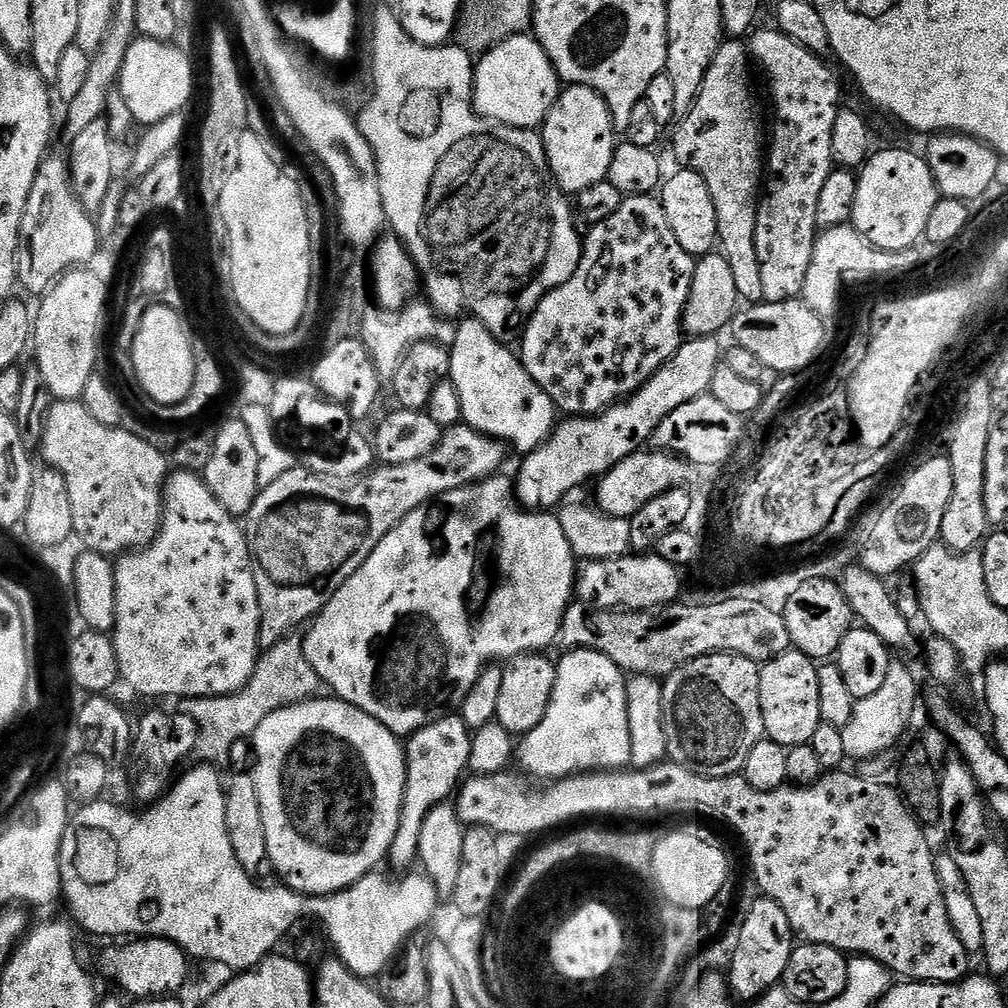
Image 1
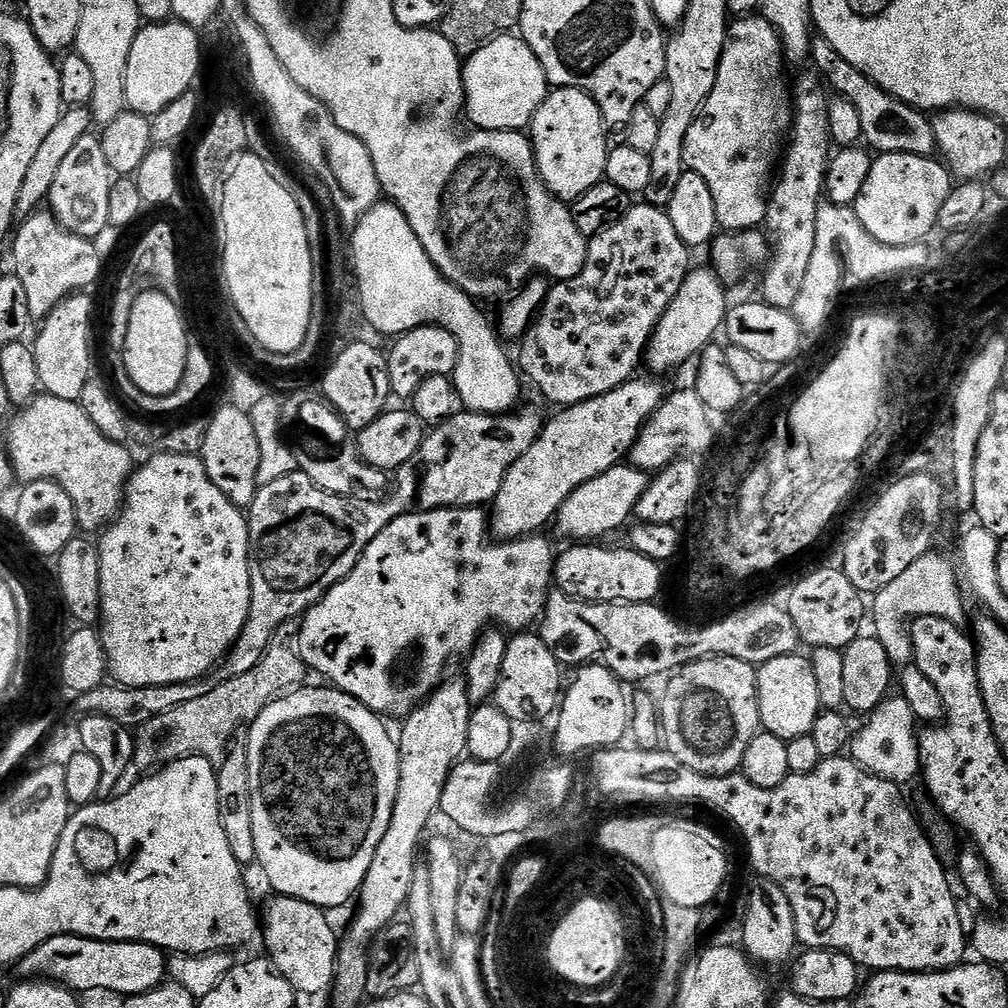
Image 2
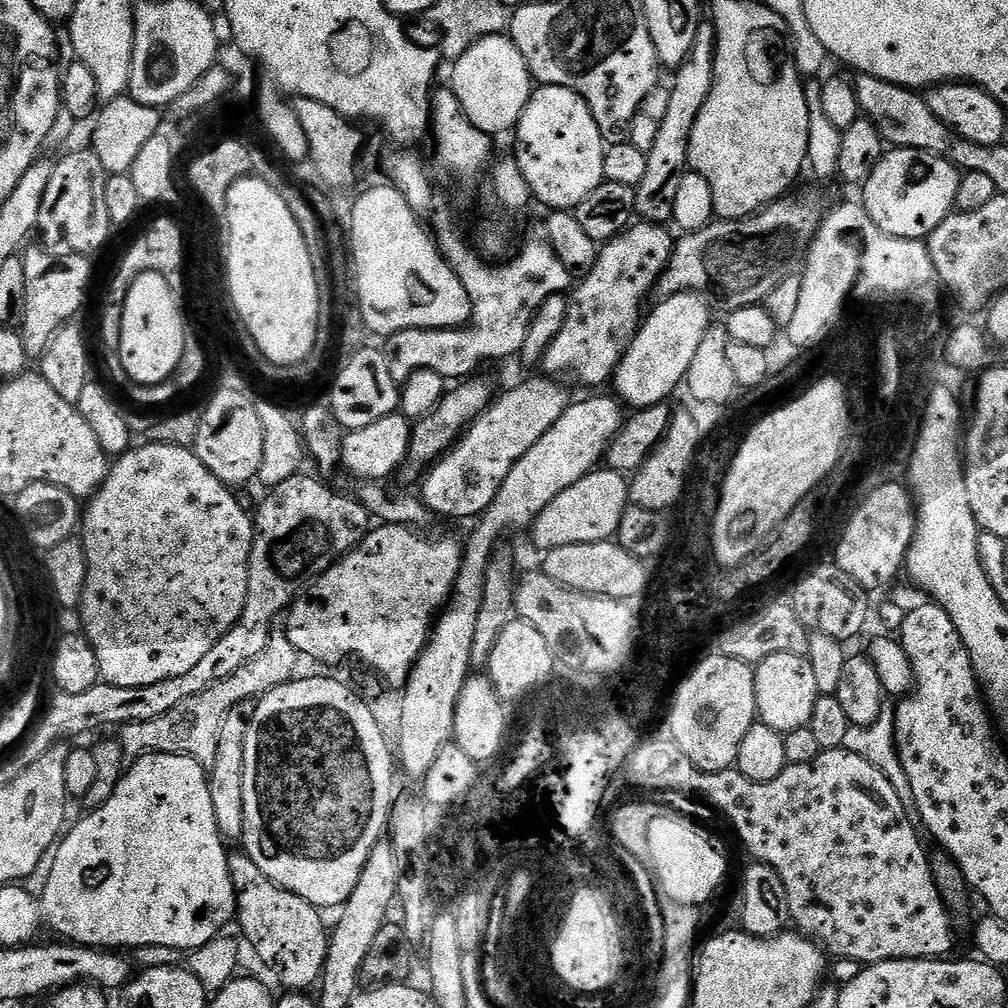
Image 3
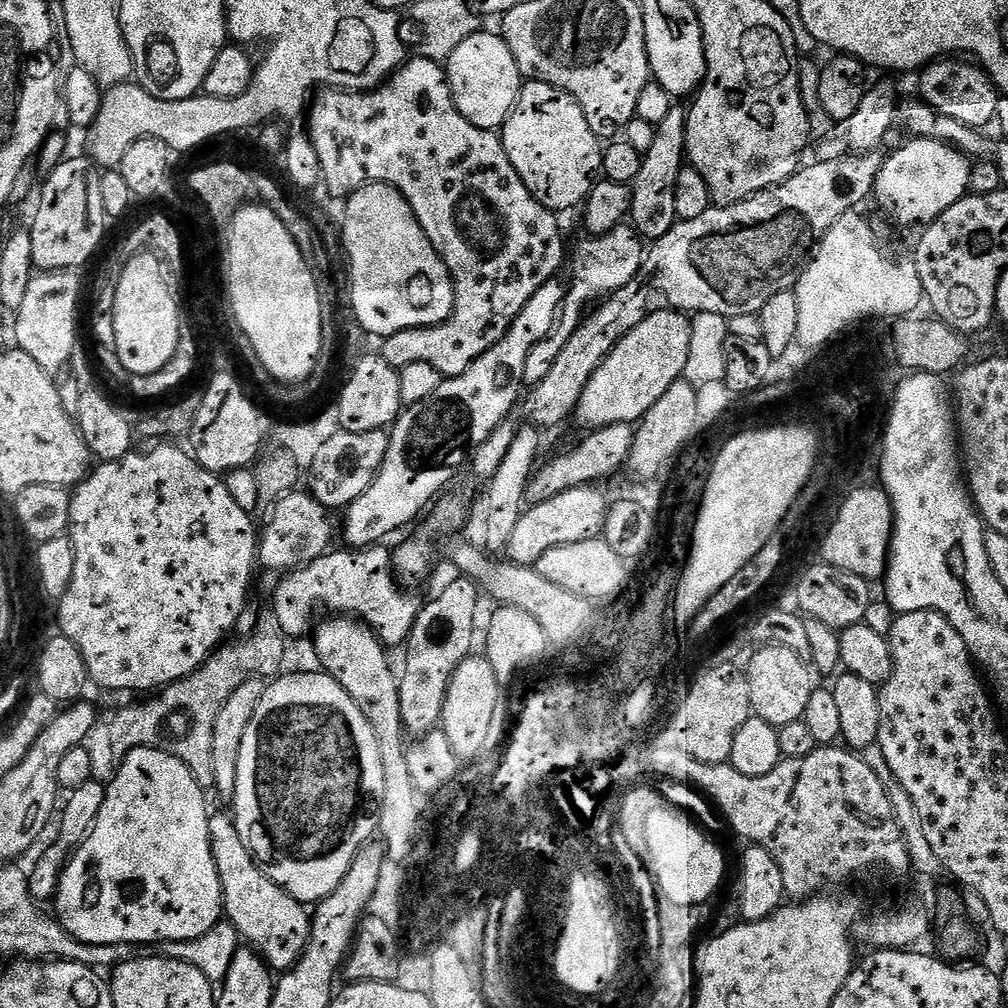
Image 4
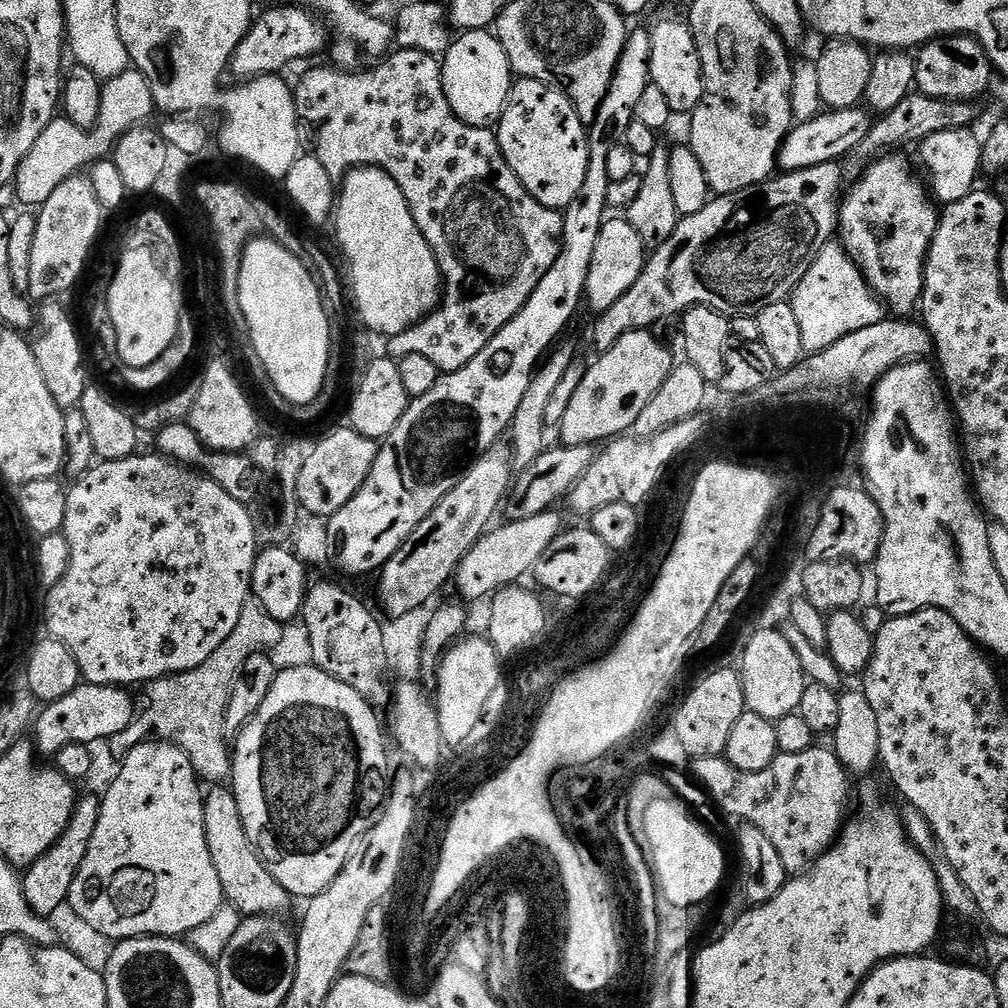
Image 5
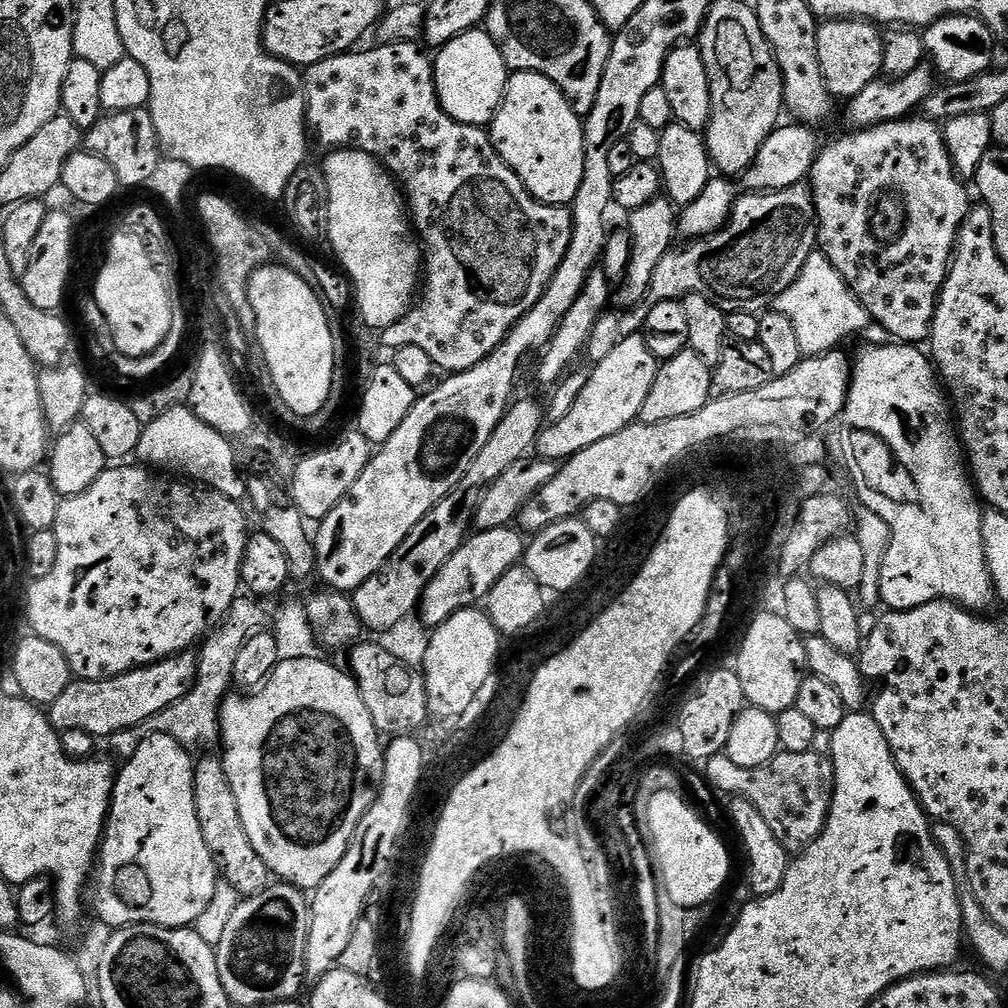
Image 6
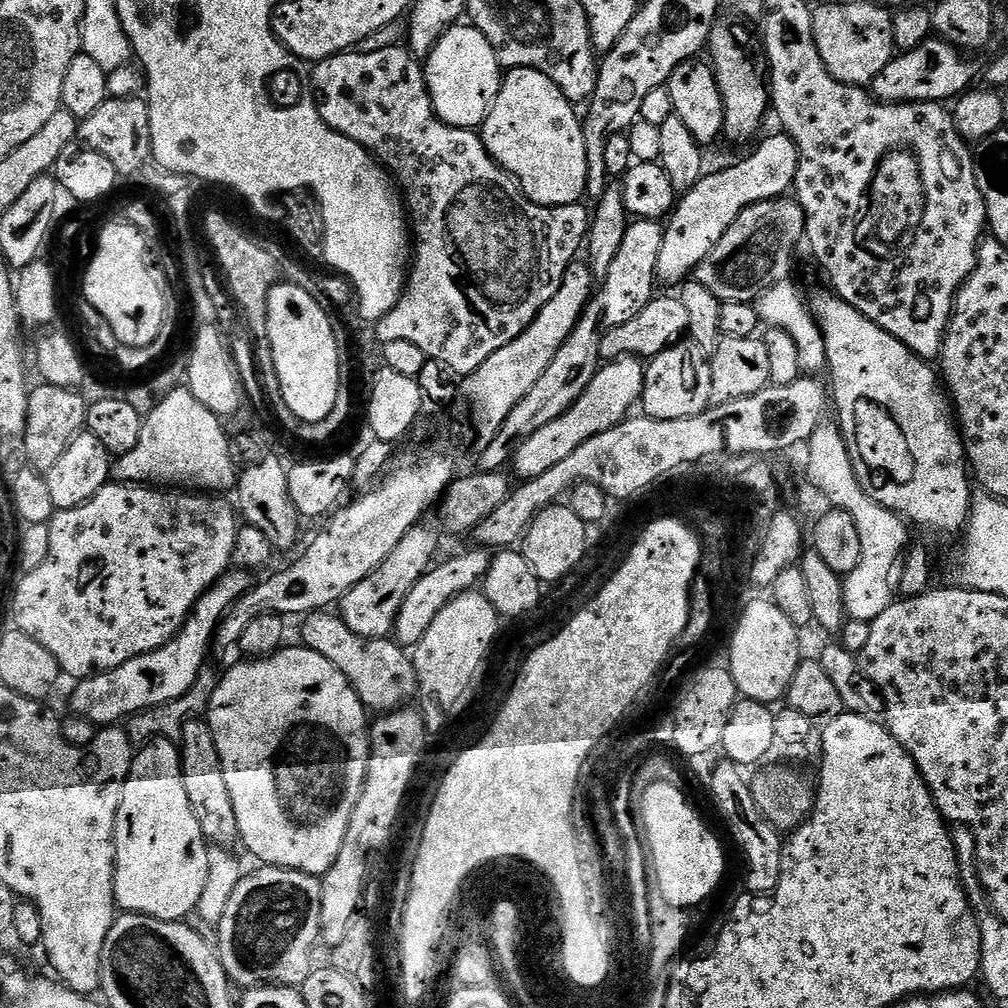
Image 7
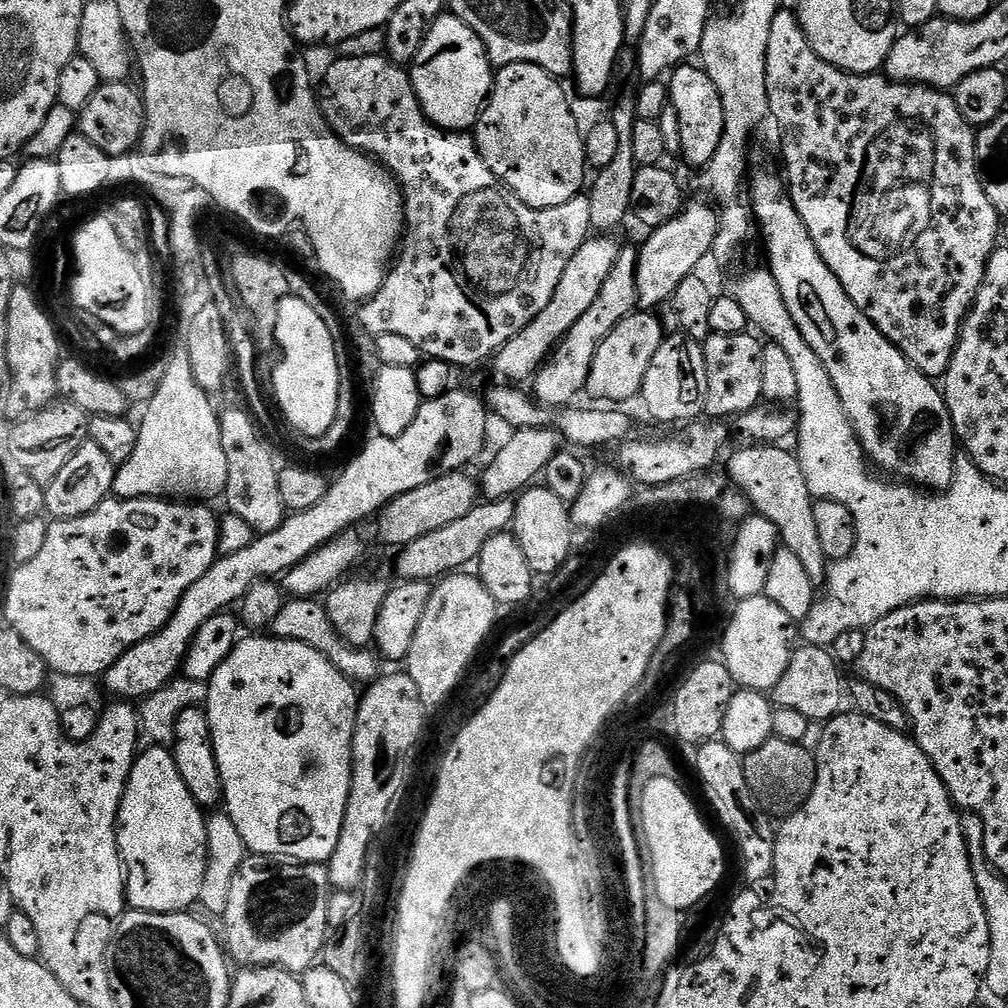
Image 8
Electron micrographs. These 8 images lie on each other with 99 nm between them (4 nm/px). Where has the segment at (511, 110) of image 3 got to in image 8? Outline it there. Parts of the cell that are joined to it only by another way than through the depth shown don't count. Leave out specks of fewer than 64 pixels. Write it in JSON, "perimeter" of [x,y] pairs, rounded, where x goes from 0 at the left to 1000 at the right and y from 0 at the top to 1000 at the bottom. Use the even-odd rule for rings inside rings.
{"perimeter":[[[447,14],[433,19],[431,26],[427,26],[427,30],[421,35],[419,50],[415,50],[415,54],[408,62],[407,74],[411,93],[430,123],[445,131],[471,128],[472,120],[476,118],[476,110],[479,109],[488,90],[490,68],[488,63],[484,61],[484,52],[480,49],[480,44],[474,38],[474,34],[470,34],[466,26],[462,26],[462,22]]]}

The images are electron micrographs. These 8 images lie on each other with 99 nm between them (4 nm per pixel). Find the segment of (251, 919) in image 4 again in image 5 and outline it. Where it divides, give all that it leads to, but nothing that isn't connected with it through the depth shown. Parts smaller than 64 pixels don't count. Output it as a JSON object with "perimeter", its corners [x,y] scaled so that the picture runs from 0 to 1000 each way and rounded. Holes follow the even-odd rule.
{"perimeter":[[[229,781],[205,783],[202,792],[202,822],[208,855],[212,855],[212,863],[216,863],[216,875],[220,875],[223,894],[232,898],[239,910],[278,909],[292,897],[291,890],[270,870],[248,835],[244,819],[240,819],[236,792],[230,787]]]}

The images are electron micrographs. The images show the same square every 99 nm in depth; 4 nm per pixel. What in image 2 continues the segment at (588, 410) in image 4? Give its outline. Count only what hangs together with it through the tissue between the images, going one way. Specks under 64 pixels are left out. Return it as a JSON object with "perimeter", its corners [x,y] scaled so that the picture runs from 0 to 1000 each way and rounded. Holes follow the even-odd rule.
{"perimeter":[[[688,265],[684,269],[683,274],[677,280],[677,288],[673,288],[673,292],[669,292],[669,300],[665,300],[665,304],[661,308],[661,312],[657,312],[657,315],[653,319],[653,323],[647,332],[647,338],[643,340],[641,350],[641,365],[643,361],[644,370],[655,371],[651,369],[663,369],[666,365],[671,365],[674,361],[679,361],[683,356],[693,354],[694,350],[711,336],[712,330],[718,324],[718,317],[722,314],[722,307],[724,305],[724,297],[720,291],[719,283],[714,281],[709,270],[705,265],[698,266]]]}

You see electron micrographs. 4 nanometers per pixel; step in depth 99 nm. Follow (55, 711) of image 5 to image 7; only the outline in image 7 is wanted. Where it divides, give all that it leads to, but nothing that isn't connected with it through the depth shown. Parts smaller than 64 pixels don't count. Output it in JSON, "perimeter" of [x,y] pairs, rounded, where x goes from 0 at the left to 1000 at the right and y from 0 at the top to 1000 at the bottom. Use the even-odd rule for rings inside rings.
{"perimeter":[[[227,565],[223,567],[221,573],[195,593],[194,600],[188,607],[178,629],[169,637],[165,637],[165,641],[161,641],[157,645],[149,645],[149,649],[137,649],[137,653],[129,653],[129,657],[121,657],[121,661],[117,661],[113,665],[105,665],[97,668],[96,671],[78,676],[74,680],[75,684],[71,687],[70,705],[96,720],[115,720],[126,715],[129,710],[135,710],[139,706],[148,706],[150,702],[156,702],[181,692],[181,688],[185,688],[188,685],[188,681],[192,681],[192,677],[198,672],[198,668],[203,666],[205,659],[202,658],[206,655],[206,643],[208,647],[208,640],[211,638],[214,622],[222,614],[226,602],[236,592],[243,591],[249,585],[252,578],[252,572],[250,571],[251,568],[246,565]]]}

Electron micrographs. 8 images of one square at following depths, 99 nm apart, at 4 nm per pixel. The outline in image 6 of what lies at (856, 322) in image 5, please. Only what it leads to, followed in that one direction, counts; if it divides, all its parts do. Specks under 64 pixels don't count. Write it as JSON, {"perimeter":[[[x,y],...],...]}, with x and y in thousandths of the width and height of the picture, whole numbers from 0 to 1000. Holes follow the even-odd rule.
{"perimeter":[[[813,248],[800,256],[800,264],[796,264],[791,278],[770,294],[768,306],[784,315],[799,354],[817,353],[820,349],[830,348],[840,333],[855,328],[863,321],[862,312],[855,300],[851,300],[835,272],[831,272],[827,264],[823,264],[823,260]]]}

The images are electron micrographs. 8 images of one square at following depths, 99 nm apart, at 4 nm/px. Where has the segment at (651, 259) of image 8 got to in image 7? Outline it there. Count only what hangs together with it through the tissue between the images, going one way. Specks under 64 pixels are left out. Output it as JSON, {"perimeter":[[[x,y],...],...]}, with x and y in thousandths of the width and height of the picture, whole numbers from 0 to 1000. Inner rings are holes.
{"perimeter":[[[771,133],[771,135],[760,136],[739,159],[734,159],[731,163],[716,168],[715,171],[703,170],[695,175],[688,187],[678,191],[677,200],[672,201],[665,217],[659,222],[657,248],[653,248],[652,279],[656,283],[668,282],[671,284],[684,277],[689,271],[690,265],[700,256],[700,252],[704,252],[704,248],[708,248],[708,244],[712,244],[712,240],[716,240],[716,232],[720,232],[720,228],[724,228],[724,224],[728,224],[728,220],[732,216],[732,212],[736,212],[736,208],[757,198],[772,198],[779,192],[785,191],[792,173],[793,156],[786,138],[777,133]]]}

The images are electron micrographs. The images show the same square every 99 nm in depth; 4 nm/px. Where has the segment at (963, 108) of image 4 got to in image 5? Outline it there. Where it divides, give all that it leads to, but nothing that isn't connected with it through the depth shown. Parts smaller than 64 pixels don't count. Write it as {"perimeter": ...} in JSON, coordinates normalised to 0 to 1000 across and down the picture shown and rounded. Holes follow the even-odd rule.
{"perimeter":[[[932,36],[912,49],[909,87],[923,97],[971,100],[982,85],[986,68],[978,50],[964,36]]]}

